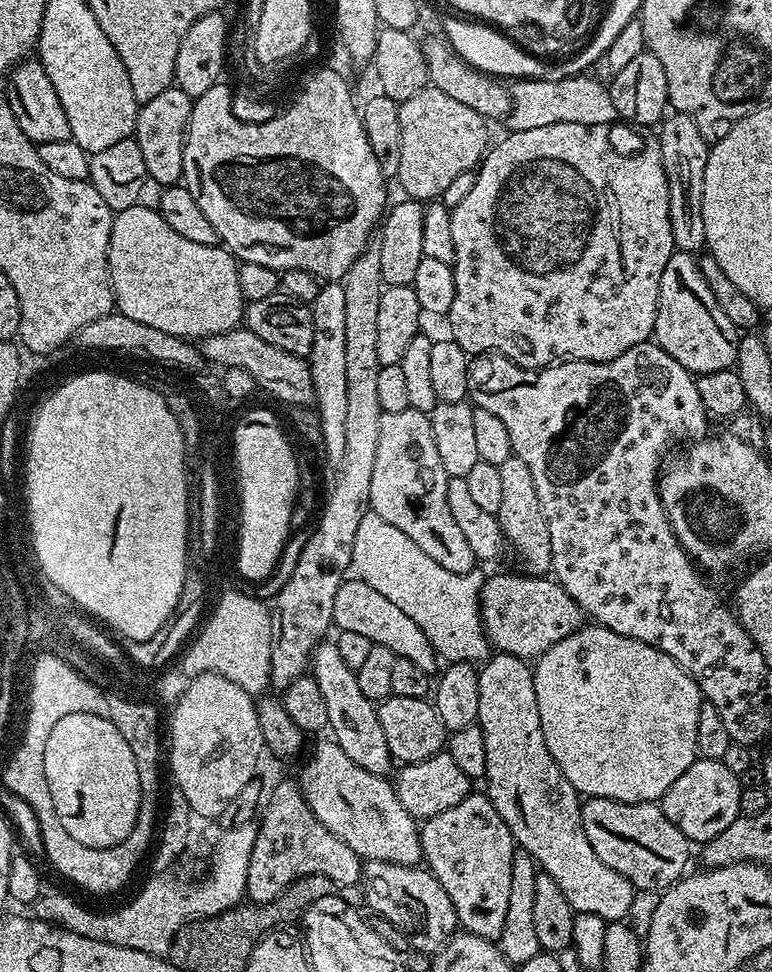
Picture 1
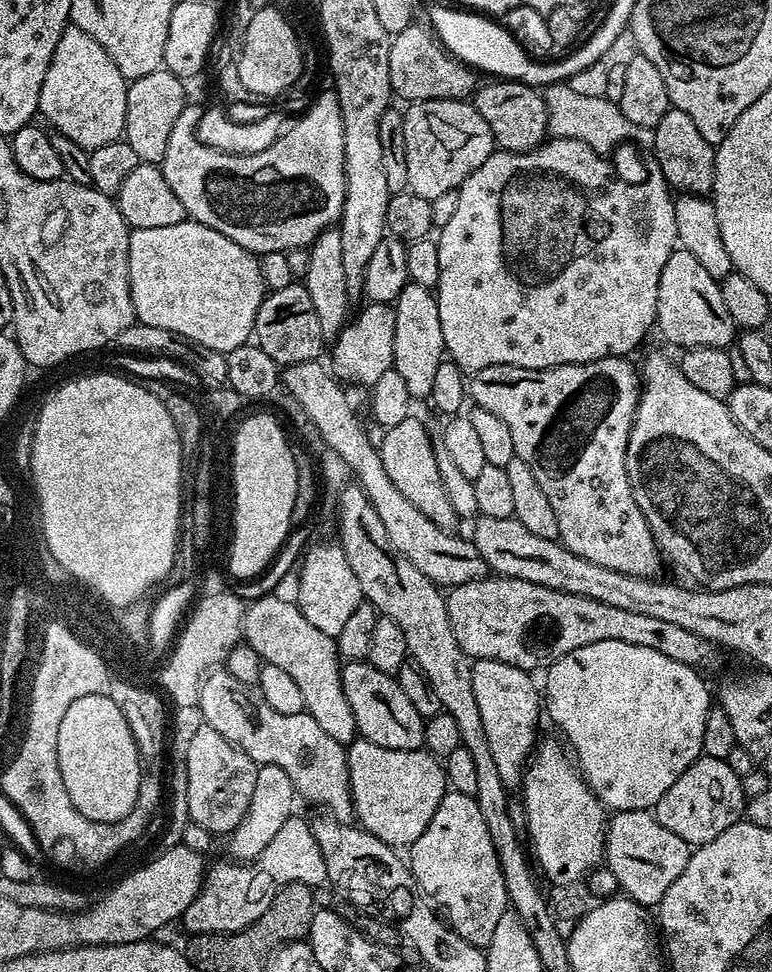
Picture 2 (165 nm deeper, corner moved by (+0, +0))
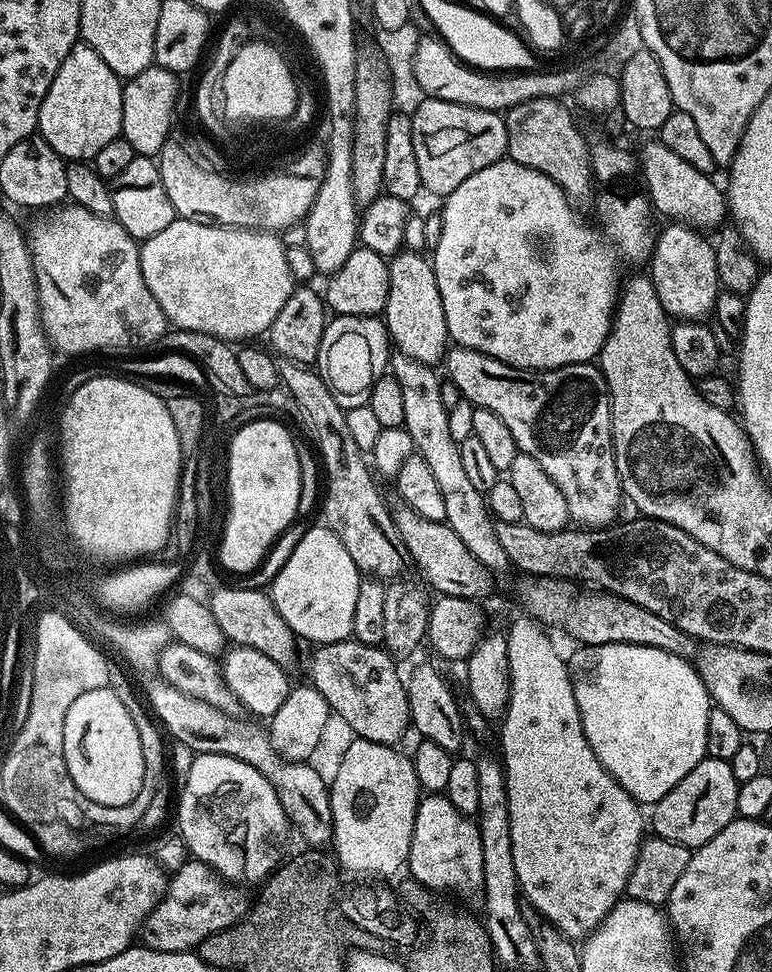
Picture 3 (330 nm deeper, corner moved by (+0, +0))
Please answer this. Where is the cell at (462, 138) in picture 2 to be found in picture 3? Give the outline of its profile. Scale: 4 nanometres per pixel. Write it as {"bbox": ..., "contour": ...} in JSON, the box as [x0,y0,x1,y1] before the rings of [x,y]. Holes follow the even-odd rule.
{"bbox":[411,98,508,198],"contour":[[[425,98],[411,118],[414,155],[418,157],[418,174],[422,174],[425,193],[433,192],[437,198],[449,196],[470,174],[478,174],[478,170],[505,159],[508,135],[504,116],[499,112]]]}

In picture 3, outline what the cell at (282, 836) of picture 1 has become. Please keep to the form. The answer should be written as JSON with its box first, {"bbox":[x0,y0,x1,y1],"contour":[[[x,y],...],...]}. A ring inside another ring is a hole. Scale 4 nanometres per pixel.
{"bbox":[138,858,246,952],"contour":[[[190,858],[177,872],[171,873],[167,881],[164,897],[154,906],[154,910],[144,920],[138,929],[138,936],[143,947],[153,948],[159,952],[191,952],[199,949],[200,943],[210,934],[218,934],[218,930],[226,930],[231,924],[236,924],[246,911],[246,903],[239,896],[239,891],[227,886],[212,869],[195,858]]]}

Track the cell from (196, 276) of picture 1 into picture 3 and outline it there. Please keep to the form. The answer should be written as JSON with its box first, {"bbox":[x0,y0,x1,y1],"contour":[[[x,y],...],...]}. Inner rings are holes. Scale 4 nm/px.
{"bbox":[140,218,294,342],"contour":[[[177,218],[166,230],[158,230],[158,234],[143,241],[140,269],[169,325],[205,332],[229,342],[244,342],[247,336],[263,337],[274,318],[278,318],[278,310],[286,306],[286,298],[290,298],[294,287],[290,265],[286,262],[286,248],[277,233],[261,232],[259,228],[229,228],[196,218]]]}

